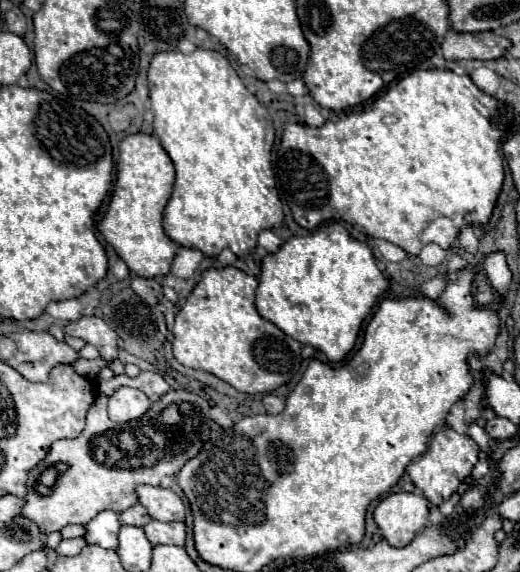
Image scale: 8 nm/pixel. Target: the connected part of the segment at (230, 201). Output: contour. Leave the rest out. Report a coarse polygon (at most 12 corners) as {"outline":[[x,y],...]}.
{"outline":[[155,54],[177,246],[239,258],[283,222],[275,128],[225,56]]}

